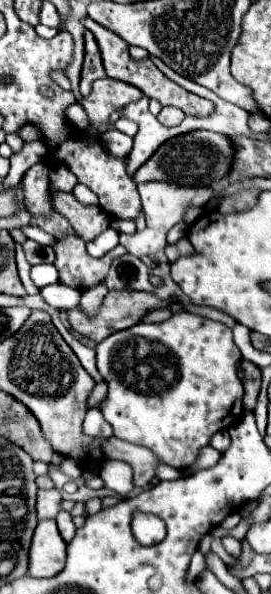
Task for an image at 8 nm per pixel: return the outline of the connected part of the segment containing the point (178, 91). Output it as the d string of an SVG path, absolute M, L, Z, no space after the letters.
M85 16L85 28L93 32L97 44L101 46L101 58L103 58L103 66L105 66L105 72L109 78L115 78L115 80L123 80L127 84L133 84L137 86L145 96L153 98L153 100L159 100L163 106L175 106L179 110L183 110L187 116L207 116L211 110L213 110L213 104L209 100L203 100L187 90L183 90L181 86L177 86L173 80L169 80L149 58L143 58L143 60L135 60L129 56L129 46L123 38L119 38L115 32L99 26L95 20L91 20L89 16Z

